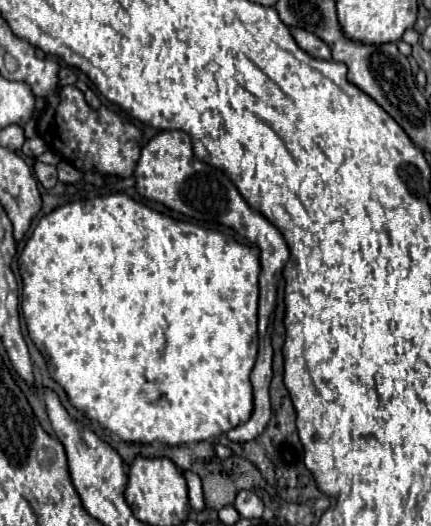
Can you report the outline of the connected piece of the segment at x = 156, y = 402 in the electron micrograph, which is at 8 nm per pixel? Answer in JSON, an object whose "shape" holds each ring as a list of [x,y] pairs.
{"shape":[[[116,192],[84,201],[73,200],[43,216],[19,256],[19,272],[23,278],[21,308],[27,320],[29,336],[41,354],[49,356],[47,365],[52,378],[65,388],[71,404],[89,420],[97,420],[103,428],[127,442],[163,442],[169,446],[209,440],[249,420],[253,412],[249,372],[253,370],[253,360],[257,360],[257,278],[261,272],[257,246],[239,244],[235,238],[217,230],[211,230],[209,234],[207,228],[175,220],[133,200],[124,192]]]}

